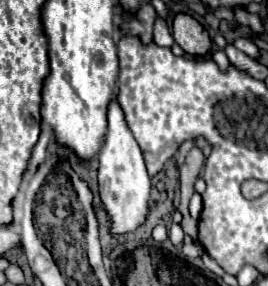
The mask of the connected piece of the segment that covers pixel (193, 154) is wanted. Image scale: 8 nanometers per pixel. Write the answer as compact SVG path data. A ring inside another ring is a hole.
M192 147L190 153L186 155L186 161L184 165L180 167L180 185L182 185L182 201L180 201L180 211L184 213L184 221L182 221L182 227L186 231L186 235L196 235L196 229L194 225L186 225L186 223L192 223L190 215L188 215L188 199L194 195L194 181L196 177L200 175L200 169L204 165L204 153L200 147Z

